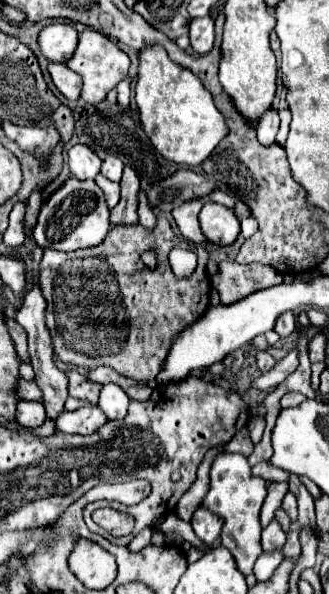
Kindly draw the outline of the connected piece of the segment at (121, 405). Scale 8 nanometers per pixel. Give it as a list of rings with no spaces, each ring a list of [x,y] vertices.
[[[105,384],[99,396],[99,408],[111,418],[111,420],[123,420],[127,416],[127,408],[131,404],[131,398],[119,388],[117,384]]]

